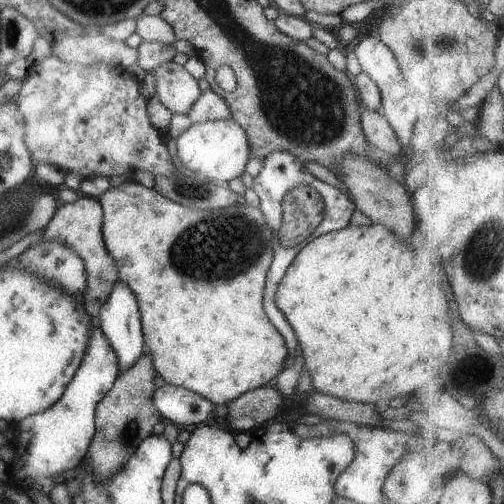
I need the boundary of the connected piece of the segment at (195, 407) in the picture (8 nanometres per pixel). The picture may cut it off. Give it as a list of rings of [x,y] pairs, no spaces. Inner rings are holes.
[[[168,384],[156,388],[153,404],[163,421],[184,427],[209,420],[216,406],[198,394]]]

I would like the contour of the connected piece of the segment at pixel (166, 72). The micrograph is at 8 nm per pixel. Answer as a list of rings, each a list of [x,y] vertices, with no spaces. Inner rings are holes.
[[[173,61],[163,63],[152,74],[156,78],[157,98],[171,114],[188,115],[201,90],[183,65]]]

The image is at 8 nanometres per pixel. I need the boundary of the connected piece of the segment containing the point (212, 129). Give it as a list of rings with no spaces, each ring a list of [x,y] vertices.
[[[229,117],[220,121],[193,123],[175,139],[180,167],[216,184],[228,184],[245,173],[249,161],[249,145],[244,130]]]

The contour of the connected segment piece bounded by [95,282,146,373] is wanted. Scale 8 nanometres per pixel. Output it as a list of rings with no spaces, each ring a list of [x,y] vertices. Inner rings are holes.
[[[118,282],[112,290],[109,300],[100,308],[95,320],[109,346],[117,355],[119,372],[130,369],[146,352],[143,344],[144,331],[141,326],[141,315],[134,294],[124,284]]]

